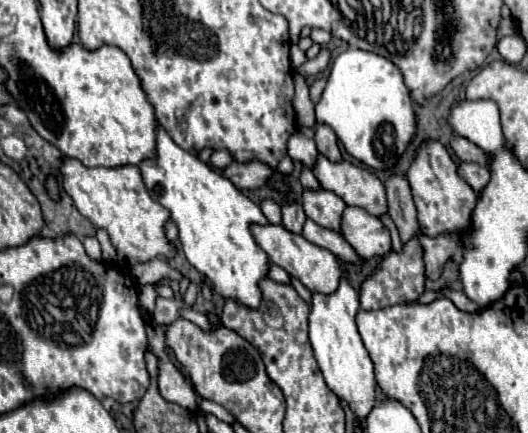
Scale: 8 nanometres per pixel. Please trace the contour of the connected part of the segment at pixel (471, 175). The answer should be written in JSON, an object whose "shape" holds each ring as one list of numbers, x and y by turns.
{"shape":[[464,162,458,166,462,178,476,190,480,192,482,188,490,181,490,172,487,167,482,166,482,164,474,164,474,162]]}

